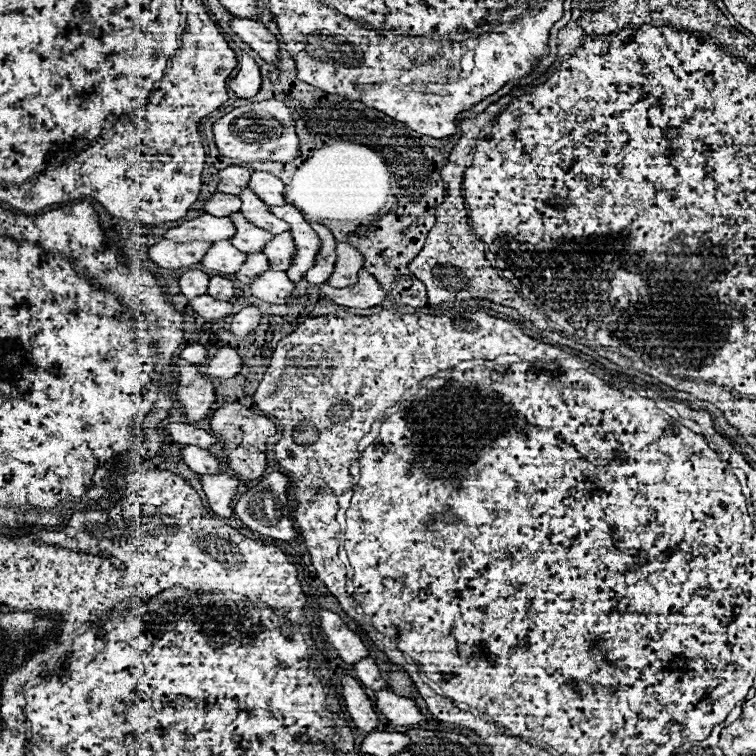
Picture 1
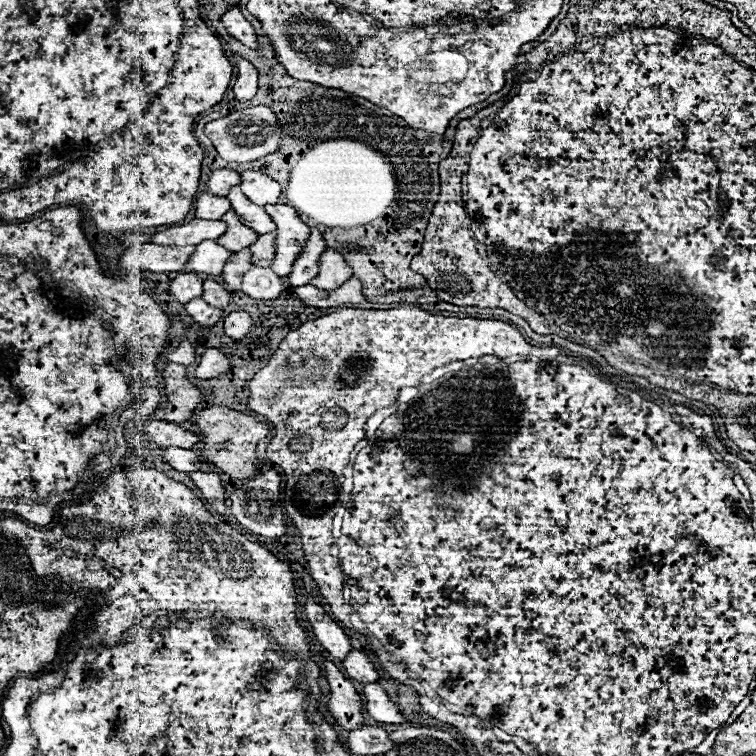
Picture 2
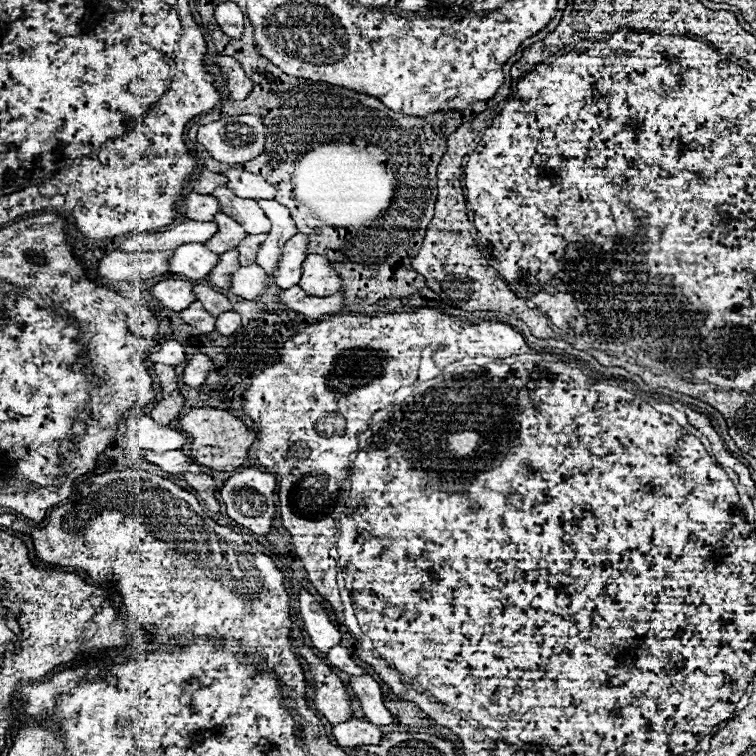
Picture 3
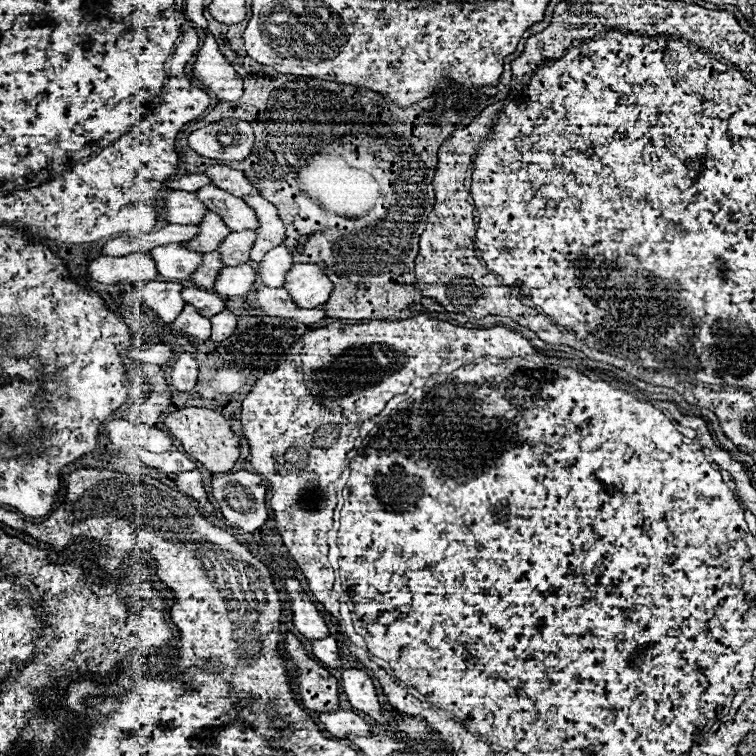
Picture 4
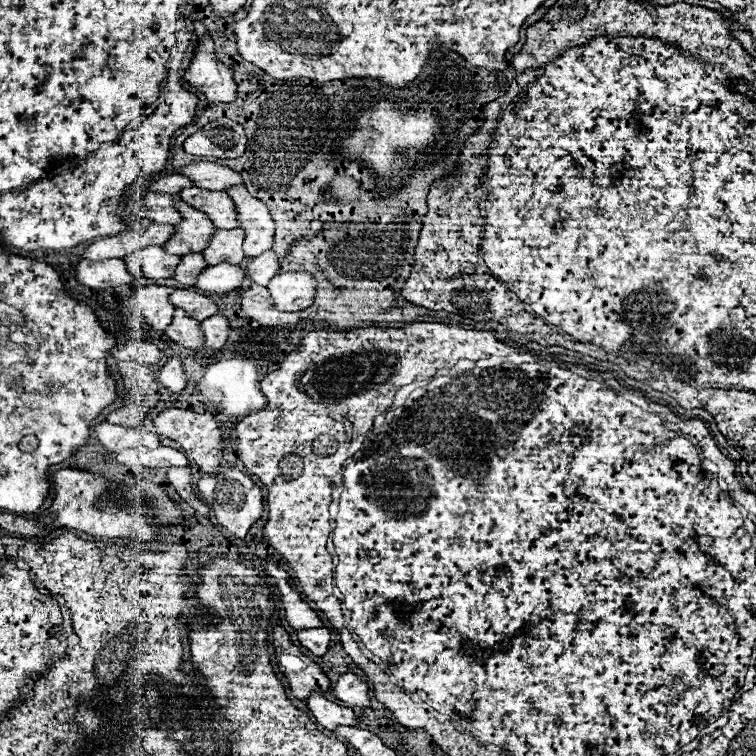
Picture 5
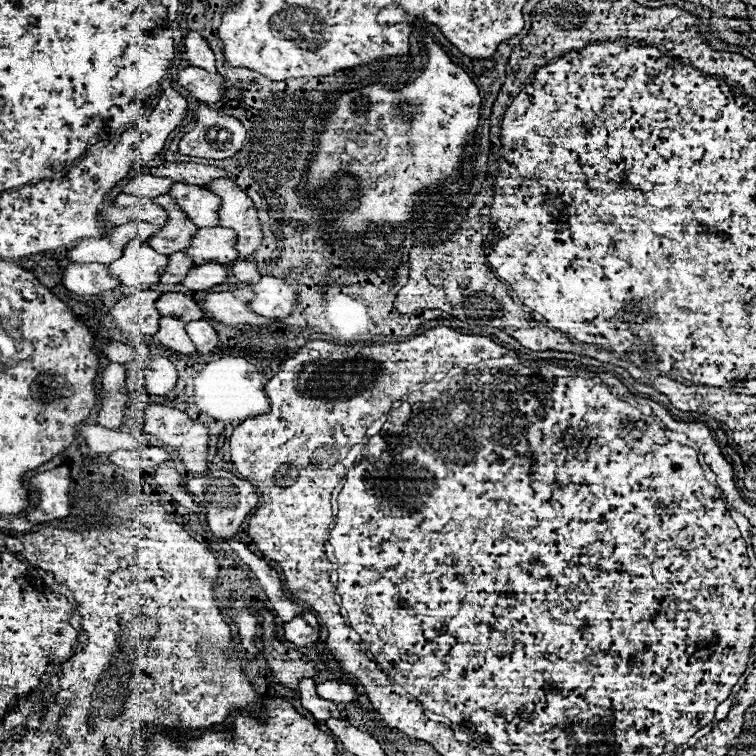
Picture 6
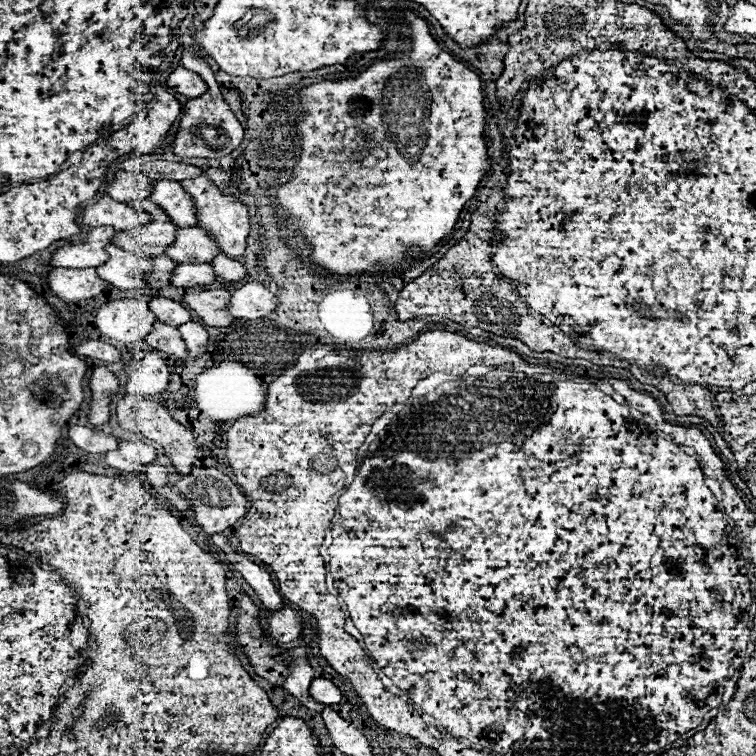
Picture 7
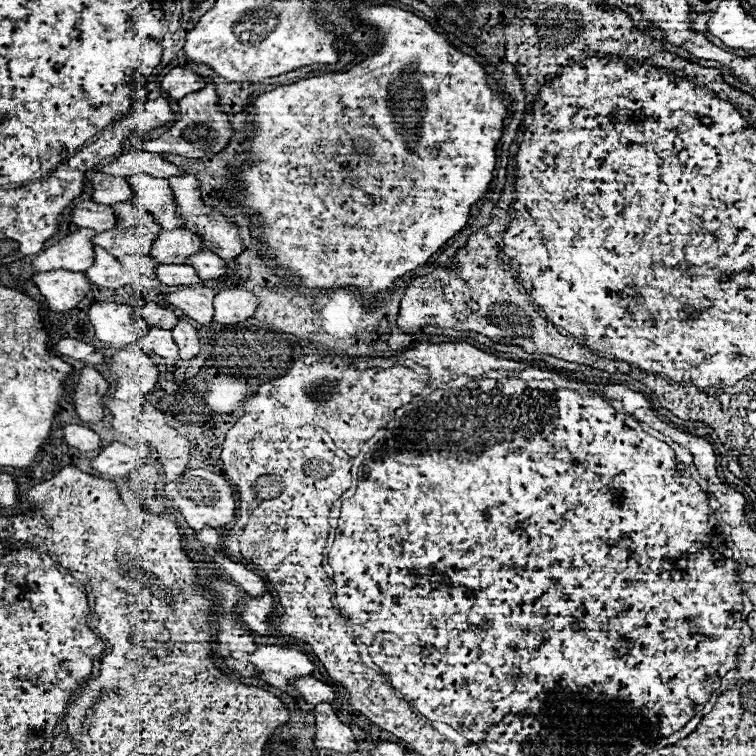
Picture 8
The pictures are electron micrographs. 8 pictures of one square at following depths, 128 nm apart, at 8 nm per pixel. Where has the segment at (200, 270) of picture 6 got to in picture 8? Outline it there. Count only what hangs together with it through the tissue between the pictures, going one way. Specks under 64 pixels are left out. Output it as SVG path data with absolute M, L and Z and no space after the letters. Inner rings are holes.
M162 264L156 268L156 274L162 284L166 286L180 286L180 284L200 284L198 272L188 264Z

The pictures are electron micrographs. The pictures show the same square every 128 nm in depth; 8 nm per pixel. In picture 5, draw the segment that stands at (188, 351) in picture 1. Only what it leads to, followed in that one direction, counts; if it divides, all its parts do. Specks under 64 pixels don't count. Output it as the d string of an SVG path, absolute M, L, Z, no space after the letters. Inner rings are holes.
M128 342L126 346L118 348L112 354L116 360L136 360L140 364L158 364L162 358L162 352L158 350L156 344L148 344L148 342Z

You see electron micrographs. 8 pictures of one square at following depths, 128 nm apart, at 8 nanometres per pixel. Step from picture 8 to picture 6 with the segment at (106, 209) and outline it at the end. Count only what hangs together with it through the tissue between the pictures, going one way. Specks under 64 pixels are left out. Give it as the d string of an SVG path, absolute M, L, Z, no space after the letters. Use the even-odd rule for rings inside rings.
M116 196L110 204L108 210L102 212L104 220L120 226L120 224L128 224L132 220L144 220L150 224L164 224L164 220L168 220L168 214L164 212L164 208L160 208L158 204L152 204L152 200L148 200L146 196Z

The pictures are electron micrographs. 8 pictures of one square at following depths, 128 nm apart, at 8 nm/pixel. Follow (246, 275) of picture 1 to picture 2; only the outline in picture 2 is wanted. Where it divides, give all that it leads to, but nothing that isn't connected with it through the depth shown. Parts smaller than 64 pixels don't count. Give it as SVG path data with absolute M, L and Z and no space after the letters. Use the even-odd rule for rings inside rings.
M244 250L244 252L238 252L230 258L230 262L226 262L224 270L222 270L222 278L224 282L228 284L230 290L240 290L242 286L242 276L254 268L252 264L252 256L250 256L250 250Z

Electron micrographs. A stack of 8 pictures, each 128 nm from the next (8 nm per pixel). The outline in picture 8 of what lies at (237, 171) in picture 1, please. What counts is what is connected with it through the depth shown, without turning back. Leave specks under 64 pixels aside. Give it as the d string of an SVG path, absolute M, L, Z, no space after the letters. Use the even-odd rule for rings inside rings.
M88 172L88 184L92 188L92 200L98 204L118 204L132 200L132 186L128 178L120 176L104 176L102 172Z

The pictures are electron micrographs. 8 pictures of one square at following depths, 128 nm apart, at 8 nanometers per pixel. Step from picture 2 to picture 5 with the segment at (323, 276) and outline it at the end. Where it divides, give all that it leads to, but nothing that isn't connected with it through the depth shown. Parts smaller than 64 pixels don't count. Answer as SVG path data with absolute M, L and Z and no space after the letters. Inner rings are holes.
M282 272L268 284L270 298L280 312L302 312L314 304L316 280L308 272Z

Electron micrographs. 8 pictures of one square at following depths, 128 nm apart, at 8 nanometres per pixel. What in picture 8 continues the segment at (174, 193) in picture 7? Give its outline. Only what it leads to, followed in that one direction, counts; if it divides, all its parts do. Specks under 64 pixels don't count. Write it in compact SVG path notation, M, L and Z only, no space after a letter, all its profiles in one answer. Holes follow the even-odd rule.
M144 174L130 176L128 180L136 192L136 204L146 208L150 214L154 214L156 222L164 230L174 230L174 228L184 226L184 220L180 218L176 210L174 194L172 194L168 180L144 176Z

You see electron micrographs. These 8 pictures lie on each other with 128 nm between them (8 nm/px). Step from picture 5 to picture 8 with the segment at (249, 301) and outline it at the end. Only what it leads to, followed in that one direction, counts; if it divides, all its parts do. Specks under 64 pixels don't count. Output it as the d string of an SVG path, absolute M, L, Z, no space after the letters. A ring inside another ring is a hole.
M192 286L168 294L166 302L172 308L178 308L180 314L196 320L202 326L208 326L212 324L212 316L214 316L214 308L212 308L214 298L216 298L216 290L206 286Z

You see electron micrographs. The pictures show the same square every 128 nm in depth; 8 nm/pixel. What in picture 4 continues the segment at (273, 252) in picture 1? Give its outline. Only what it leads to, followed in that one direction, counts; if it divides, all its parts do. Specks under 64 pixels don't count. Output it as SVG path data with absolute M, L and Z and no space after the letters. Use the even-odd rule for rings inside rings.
M256 230L232 232L218 248L224 264L244 264L250 260L248 248L252 248L252 240L256 240Z

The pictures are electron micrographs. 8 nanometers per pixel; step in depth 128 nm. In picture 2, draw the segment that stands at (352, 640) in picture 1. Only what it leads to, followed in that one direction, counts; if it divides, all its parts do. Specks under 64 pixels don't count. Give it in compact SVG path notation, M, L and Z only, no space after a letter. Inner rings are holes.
M308 602L306 604L306 614L310 624L314 626L314 634L320 640L320 644L336 658L344 660L344 656L354 650L350 638L344 634L344 630L324 612L320 604Z

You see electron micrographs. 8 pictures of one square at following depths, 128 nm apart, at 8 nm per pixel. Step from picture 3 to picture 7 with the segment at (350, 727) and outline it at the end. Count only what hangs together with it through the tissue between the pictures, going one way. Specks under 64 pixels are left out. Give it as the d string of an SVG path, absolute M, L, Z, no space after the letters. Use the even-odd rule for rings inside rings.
M298 646L298 648L292 648L292 654L296 656L296 662L290 666L292 668L292 674L284 680L284 686L290 694L294 694L308 710L312 712L318 712L322 714L326 704L316 704L316 700L312 700L308 688L310 688L310 682L314 678L314 672L306 660L306 648L304 646Z

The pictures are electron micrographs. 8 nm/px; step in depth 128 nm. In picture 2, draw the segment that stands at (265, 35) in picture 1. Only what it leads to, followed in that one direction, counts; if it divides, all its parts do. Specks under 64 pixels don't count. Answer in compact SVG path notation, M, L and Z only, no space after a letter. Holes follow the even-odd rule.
M230 8L230 10L222 16L222 24L224 24L224 28L226 28L234 38L238 38L244 46L248 46L248 48L258 48L256 30L254 30L254 26L242 16L242 12L240 12L238 8Z

